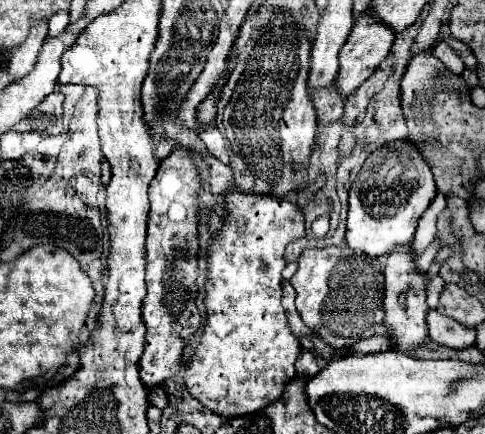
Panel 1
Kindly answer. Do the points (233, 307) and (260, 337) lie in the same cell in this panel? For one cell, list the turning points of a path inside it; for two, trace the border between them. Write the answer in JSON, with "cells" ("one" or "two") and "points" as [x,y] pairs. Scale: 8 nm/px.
{"cells":"one","points":[[255,325]]}

